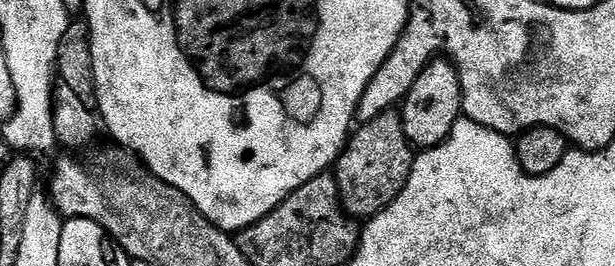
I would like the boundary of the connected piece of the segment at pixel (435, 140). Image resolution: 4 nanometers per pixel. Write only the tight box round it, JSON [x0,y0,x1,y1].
[400,57,463,149]

